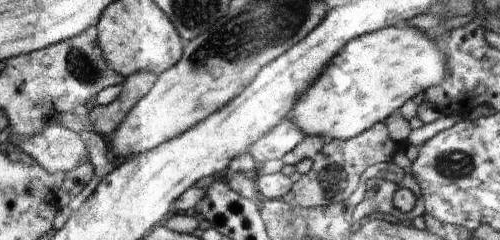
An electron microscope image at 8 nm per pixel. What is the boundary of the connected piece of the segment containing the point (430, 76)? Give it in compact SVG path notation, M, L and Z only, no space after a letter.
M398 24L402 28L384 28L384 30L364 33L355 39L328 68L324 67L320 80L312 83L308 92L299 94L295 106L287 114L286 118L294 123L305 136L322 137L324 140L340 139L347 141L367 131L375 124L382 123L394 111L397 111L407 100L418 93L423 93L430 87L436 87L442 83L447 74L447 61L439 45L434 39L430 39L419 29L409 27L406 24Z

